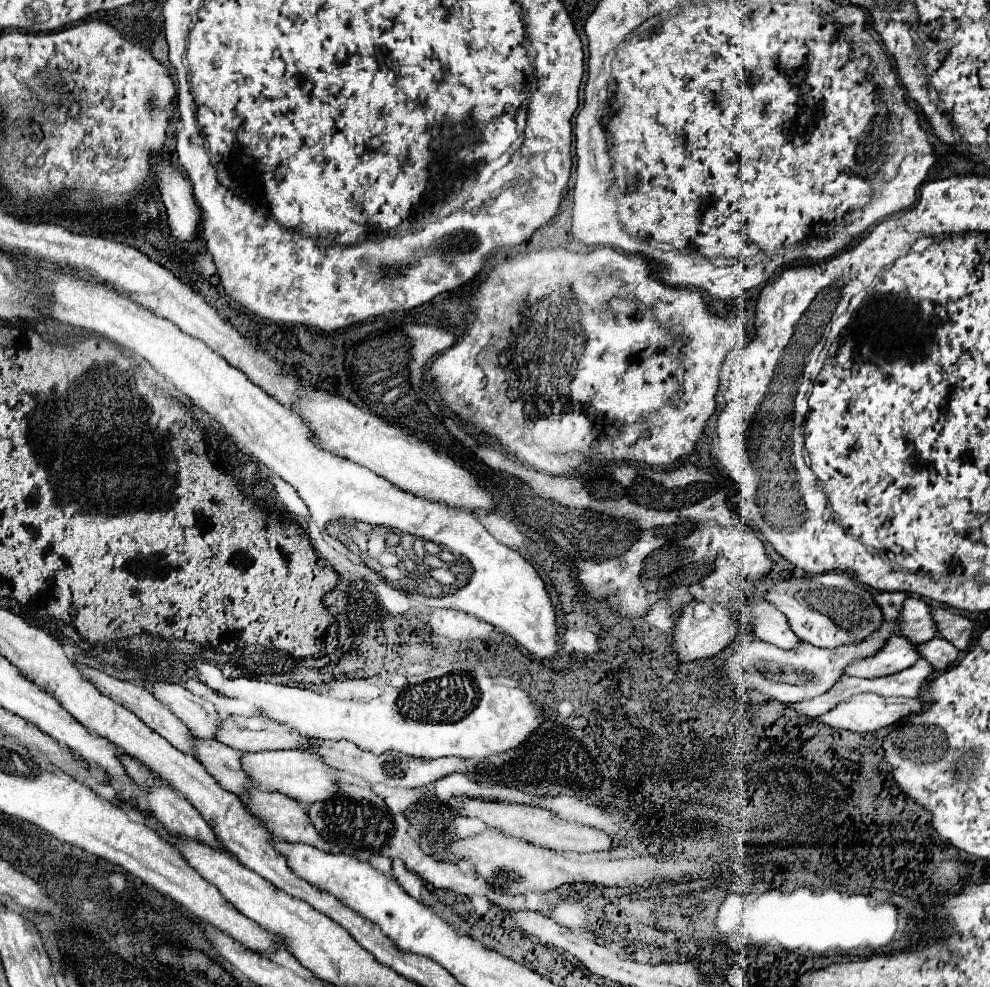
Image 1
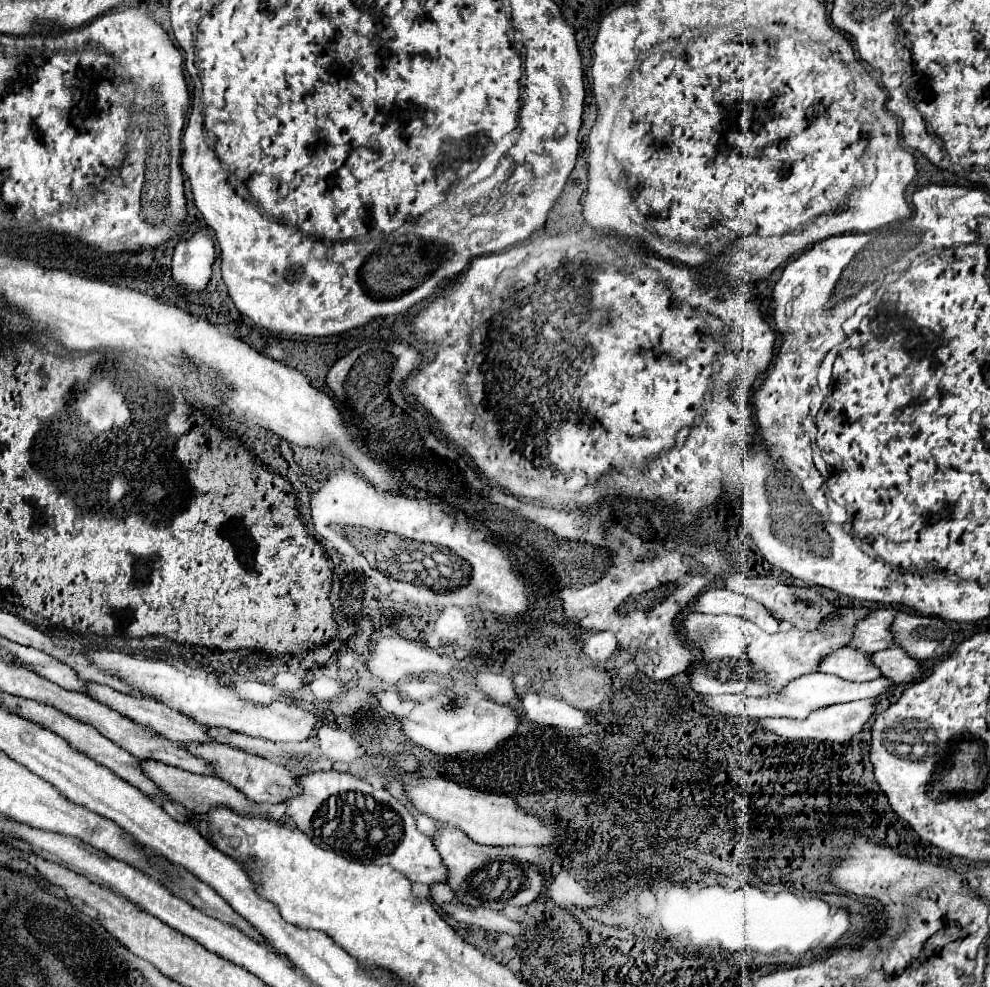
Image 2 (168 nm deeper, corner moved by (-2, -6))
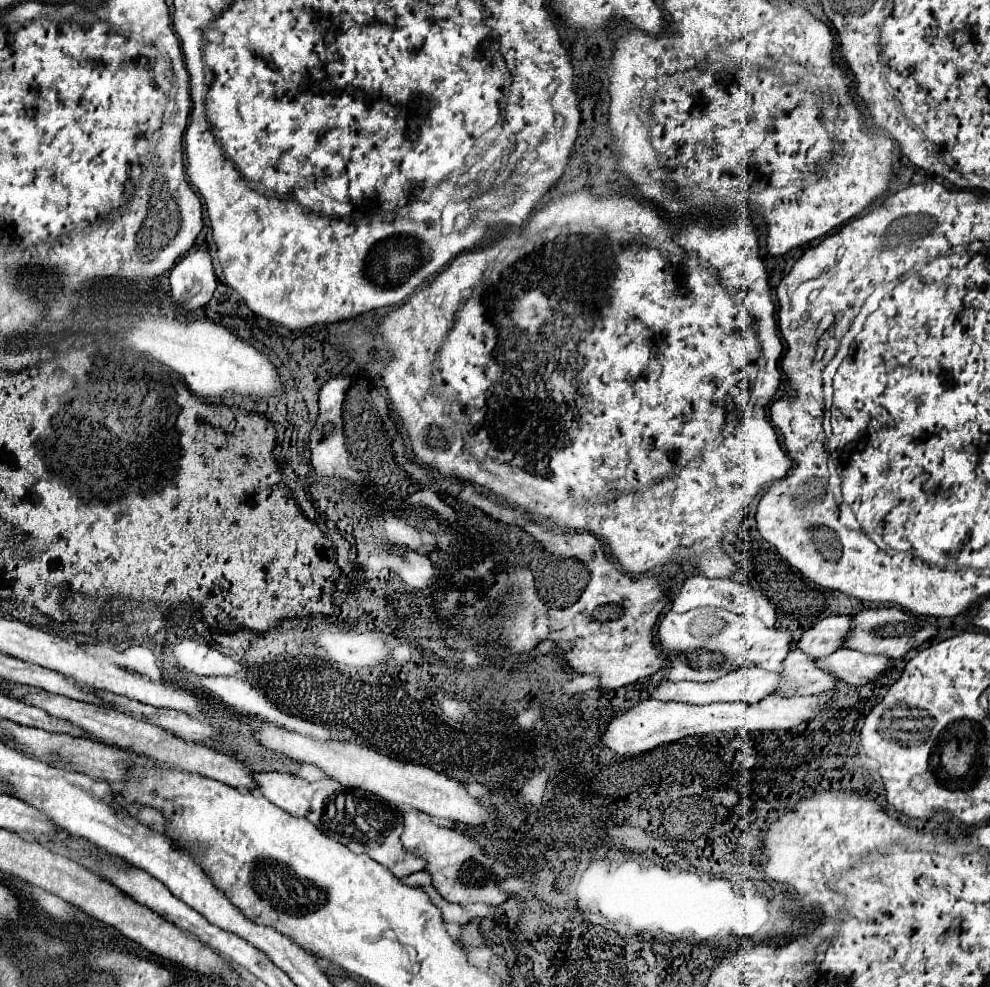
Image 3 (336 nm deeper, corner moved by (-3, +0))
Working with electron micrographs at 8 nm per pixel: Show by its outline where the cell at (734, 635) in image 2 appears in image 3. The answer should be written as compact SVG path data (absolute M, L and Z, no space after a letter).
M697 608L685 614L667 612L657 628L661 654L669 664L667 680L709 682L725 676L739 666L759 666L765 670L781 670L789 654L791 634L767 628L759 618L737 616L721 608Z

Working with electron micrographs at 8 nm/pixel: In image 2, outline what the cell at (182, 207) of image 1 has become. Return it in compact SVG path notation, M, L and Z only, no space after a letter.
M196 230L192 236L182 236L176 242L172 258L172 278L192 290L206 288L214 264L214 242L206 230Z

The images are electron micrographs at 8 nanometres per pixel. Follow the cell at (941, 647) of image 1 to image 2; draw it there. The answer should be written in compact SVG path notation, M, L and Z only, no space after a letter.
M888 648L888 650L876 652L872 660L882 670L882 676L894 680L896 684L910 684L922 678L922 674L928 670L924 662L910 658L910 654L904 654L904 650L900 648Z

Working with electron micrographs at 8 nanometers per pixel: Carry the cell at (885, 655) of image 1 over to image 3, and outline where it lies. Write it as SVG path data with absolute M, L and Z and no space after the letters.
M793 650L787 654L787 660L783 660L783 668L779 672L783 676L783 684L779 684L777 696L807 696L807 694L817 694L831 690L833 684L837 682L831 674L819 670L815 666L815 658L807 656L805 652Z

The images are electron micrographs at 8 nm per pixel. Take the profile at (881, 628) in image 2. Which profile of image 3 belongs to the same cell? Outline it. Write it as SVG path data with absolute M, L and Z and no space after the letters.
M849 616L823 618L801 634L801 638L797 640L797 648L813 658L829 656L831 652L841 648L849 630L851 630Z

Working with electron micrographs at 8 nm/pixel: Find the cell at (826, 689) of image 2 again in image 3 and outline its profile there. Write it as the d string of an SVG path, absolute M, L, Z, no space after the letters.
M743 666L735 668L735 672L729 672L727 676L721 676L713 682L669 682L661 680L655 690L651 692L651 698L655 700L675 700L675 702L687 702L687 704L711 704L711 702L759 702L765 696L773 694L775 686L779 684L779 676L775 672L757 668L757 666Z

